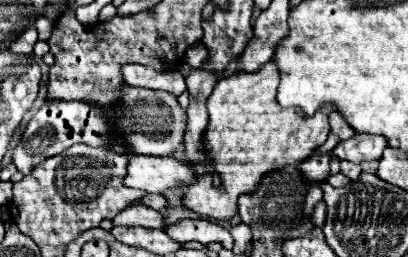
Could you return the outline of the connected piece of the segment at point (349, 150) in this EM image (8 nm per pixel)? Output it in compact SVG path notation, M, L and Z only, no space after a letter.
M354 134L350 140L340 142L332 154L336 154L340 160L350 160L350 162L370 162L370 160L380 160L382 152L386 148L386 140L382 136L360 136Z

